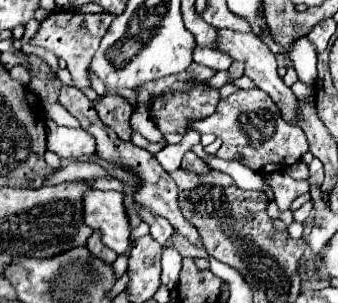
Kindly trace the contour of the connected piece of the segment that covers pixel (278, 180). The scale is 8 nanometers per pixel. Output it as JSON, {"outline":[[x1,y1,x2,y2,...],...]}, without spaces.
{"outline":[[272,172,270,174,270,186,274,190,274,202,278,204,280,212,290,210,290,204,310,192,310,184,308,182,298,182,294,178,290,178,286,172]]}

